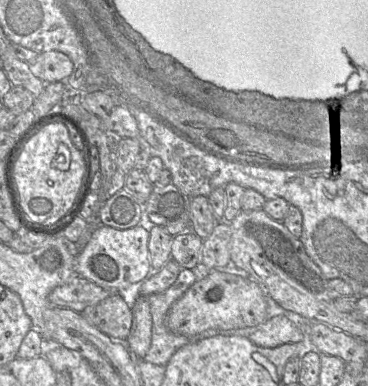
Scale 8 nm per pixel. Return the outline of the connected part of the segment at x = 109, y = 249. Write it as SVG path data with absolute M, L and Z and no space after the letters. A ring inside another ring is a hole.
M106 225L96 227L89 241L75 258L75 273L112 292L138 296L139 285L152 273L149 258L149 231L140 225L119 230Z

